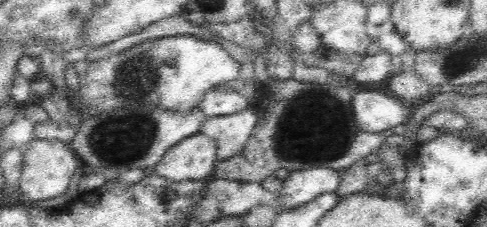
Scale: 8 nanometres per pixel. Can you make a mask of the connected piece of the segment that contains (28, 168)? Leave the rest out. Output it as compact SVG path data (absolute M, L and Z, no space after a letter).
M31 138L22 147L22 172L19 179L19 189L24 195L26 204L44 199L53 199L61 193L67 193L69 181L75 173L82 171L82 164L69 144L58 139L46 140Z

